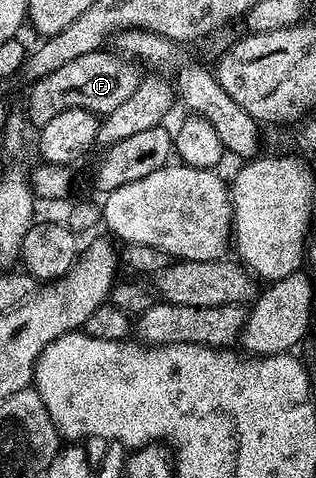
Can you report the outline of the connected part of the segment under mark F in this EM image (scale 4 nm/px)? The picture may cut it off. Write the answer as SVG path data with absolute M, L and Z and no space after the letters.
M100 49L93 53L85 53L85 57L77 57L77 61L61 65L57 73L49 73L49 77L41 77L30 84L26 118L30 126L32 123L32 128L38 129L53 121L57 113L74 107L105 117L113 113L113 109L119 108L139 88L140 78L140 68L132 60L114 50Z

